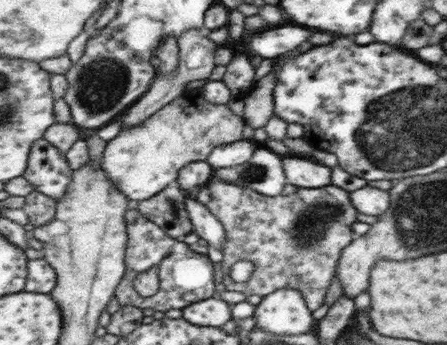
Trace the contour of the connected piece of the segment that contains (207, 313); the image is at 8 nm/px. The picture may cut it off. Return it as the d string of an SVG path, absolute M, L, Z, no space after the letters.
M210 297L181 309L181 318L195 325L218 327L230 319L229 305L217 297Z

